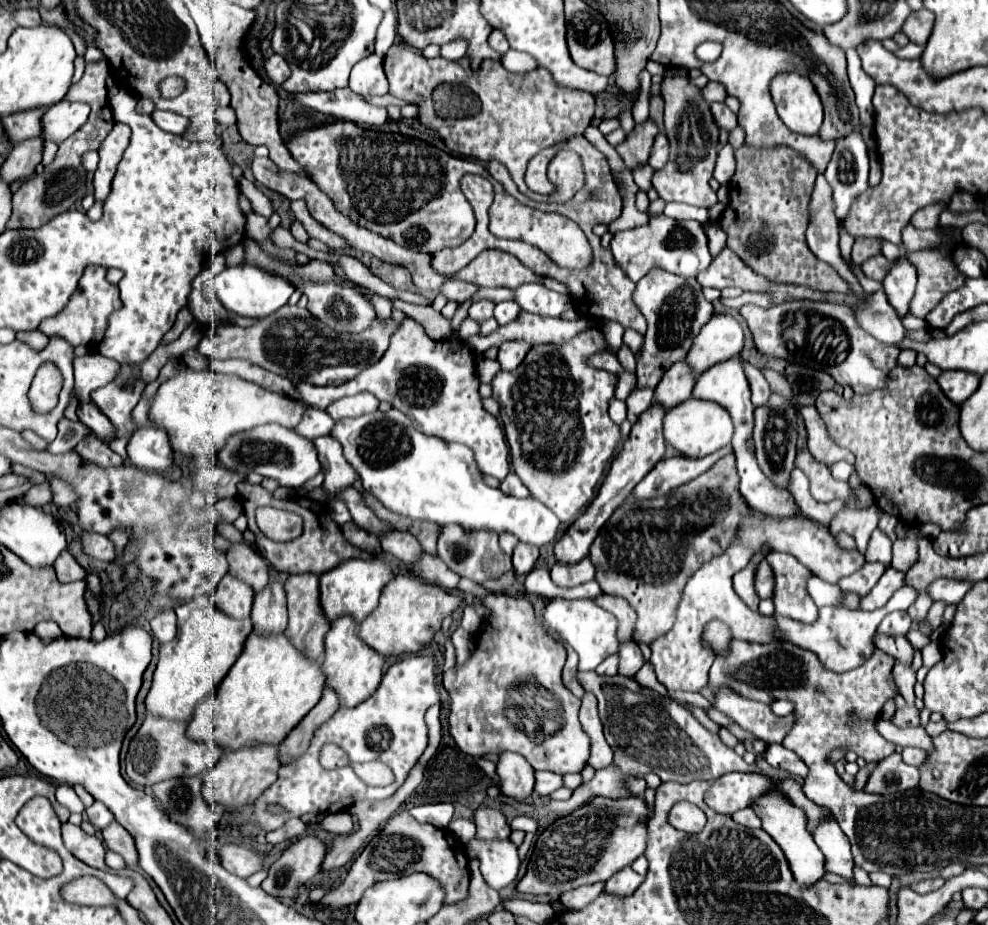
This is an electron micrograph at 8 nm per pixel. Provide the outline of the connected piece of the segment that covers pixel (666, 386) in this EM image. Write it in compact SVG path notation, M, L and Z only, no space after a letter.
M679 360L667 370L663 380L655 388L655 400L661 402L665 408L673 408L679 402L691 398L695 382L697 382L697 372L691 366L687 366L685 360Z

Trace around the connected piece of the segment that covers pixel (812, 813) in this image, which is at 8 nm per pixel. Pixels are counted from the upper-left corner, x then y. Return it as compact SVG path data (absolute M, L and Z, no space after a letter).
M731 772L731 774L725 774L721 778L717 778L713 782L713 786L705 792L705 804L719 812L719 814L733 814L737 810L743 810L743 808L751 808L755 804L755 800L759 800L761 796L765 796L767 792L773 792L773 790L779 790L785 798L791 800L793 806L801 808L807 816L807 830L813 834L813 830L823 822L823 816L825 812L829 812L825 806L819 806L815 802L811 802L805 792L803 792L803 786L793 778L793 776L785 776L785 778L779 778L779 776L771 776L771 774L763 774L763 772Z

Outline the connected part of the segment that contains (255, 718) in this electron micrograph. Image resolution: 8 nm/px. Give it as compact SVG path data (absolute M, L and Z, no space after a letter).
M251 634L243 646L243 652L239 654L237 662L231 666L229 674L217 688L209 700L195 706L195 712L187 726L187 736L193 740L205 740L213 742L217 746L223 746L227 750L247 746L247 742L281 742L287 732L299 724L299 718L307 714L321 698L325 688L327 676L323 674L321 660L307 658L299 648L293 646L293 642L283 634Z

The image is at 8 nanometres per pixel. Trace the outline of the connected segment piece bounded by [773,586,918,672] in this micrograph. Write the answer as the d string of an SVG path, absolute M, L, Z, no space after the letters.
M904 586L897 590L890 598L889 602L879 610L873 612L851 612L843 608L821 608L818 611L818 619L814 624L803 624L801 622L779 616L774 613L777 625L783 632L779 639L781 642L795 642L797 646L803 646L805 650L811 650L819 656L819 660L833 672L849 672L859 666L863 666L875 652L875 646L871 642L871 634L879 626L879 622L893 611L907 611L907 609L917 599L917 591L909 586Z

